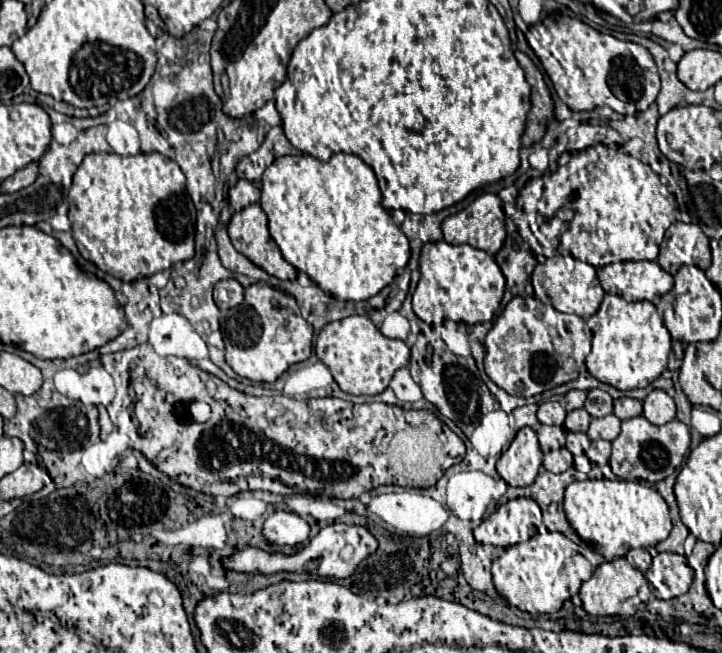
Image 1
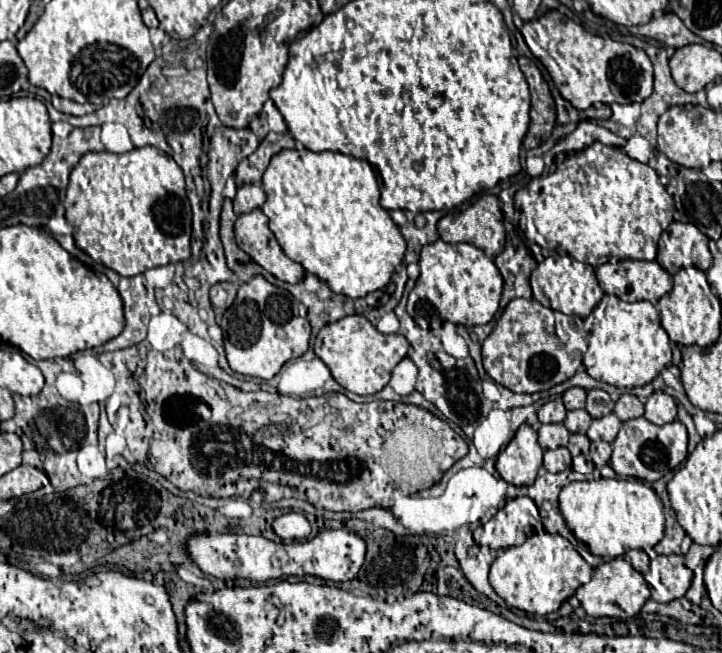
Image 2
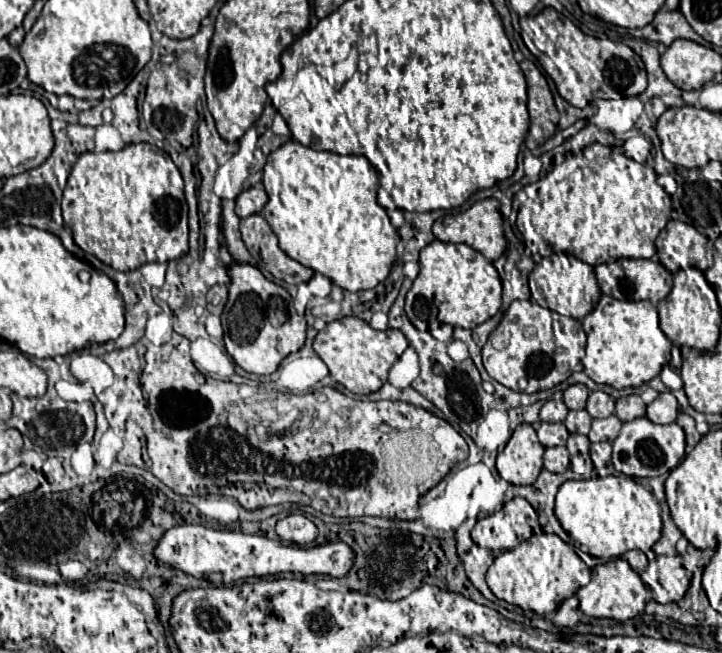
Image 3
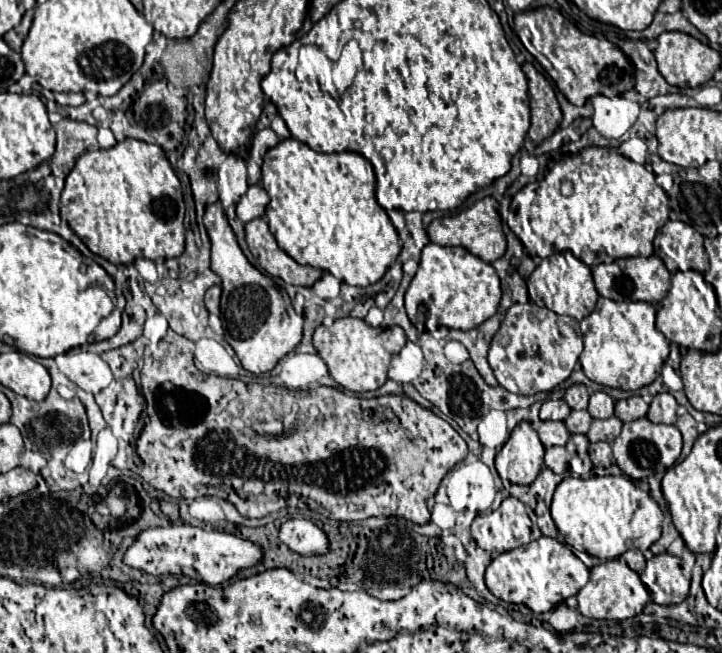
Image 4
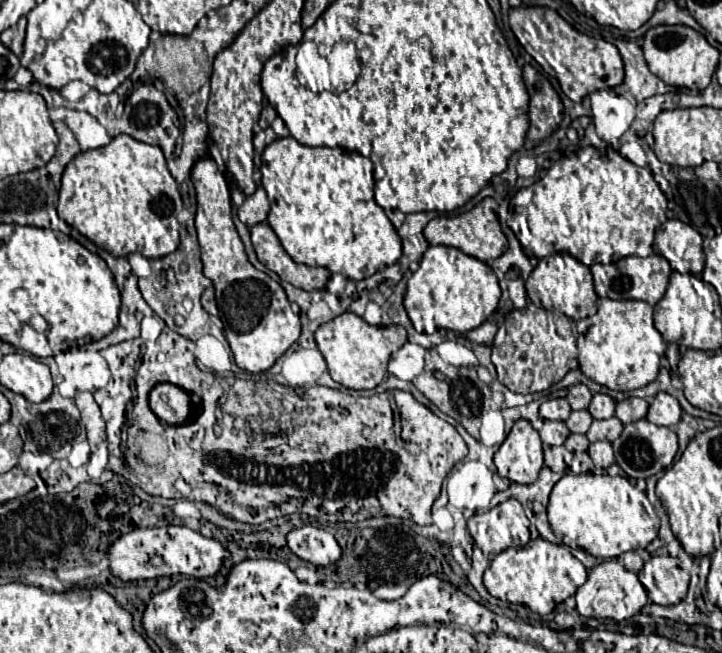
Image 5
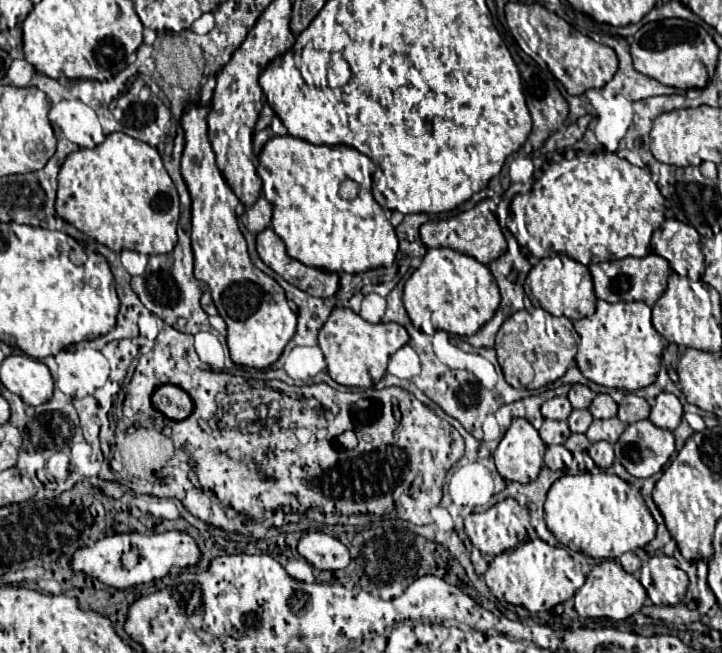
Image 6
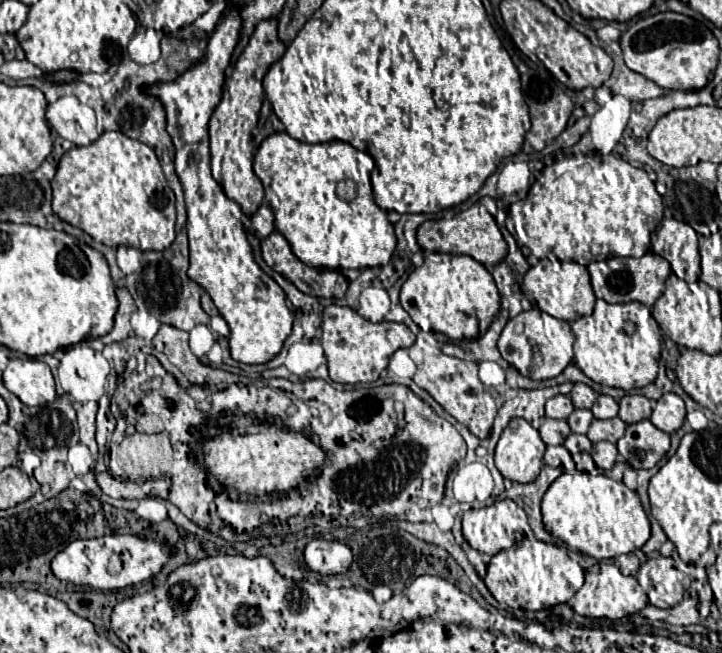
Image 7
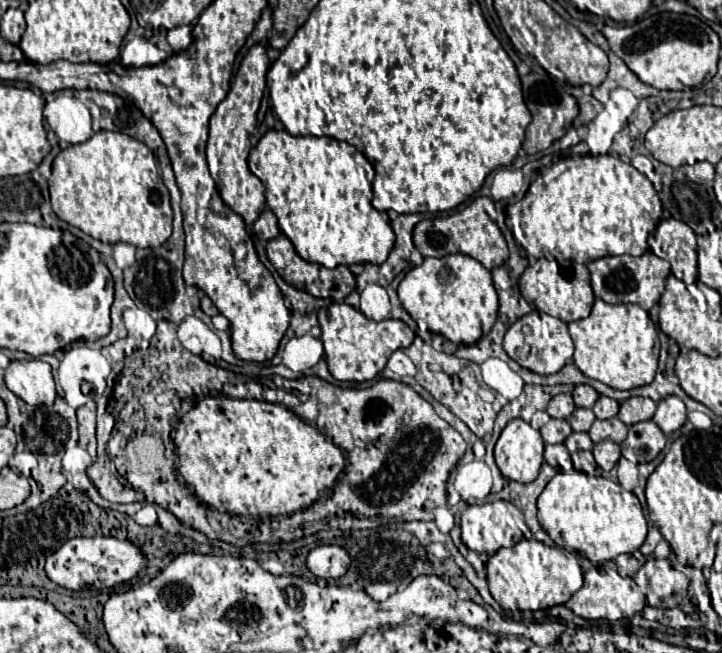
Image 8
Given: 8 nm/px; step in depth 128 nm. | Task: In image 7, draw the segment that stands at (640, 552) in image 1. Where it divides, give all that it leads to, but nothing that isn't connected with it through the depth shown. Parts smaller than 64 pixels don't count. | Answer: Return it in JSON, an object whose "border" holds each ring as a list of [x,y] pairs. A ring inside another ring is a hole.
{"border":[[[622,554],[622,556],[618,556],[616,564],[618,564],[620,572],[628,574],[628,576],[636,576],[636,572],[640,568],[640,562],[638,562],[638,558],[634,554]]]}

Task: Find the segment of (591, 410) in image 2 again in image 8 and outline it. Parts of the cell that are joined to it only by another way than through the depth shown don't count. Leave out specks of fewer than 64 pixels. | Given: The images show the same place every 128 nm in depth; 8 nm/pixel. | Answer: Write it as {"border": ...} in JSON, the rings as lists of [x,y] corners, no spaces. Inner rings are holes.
{"border":[[[600,396],[592,410],[594,410],[596,418],[606,420],[606,418],[614,418],[614,416],[618,414],[618,408],[620,408],[620,406],[618,406],[616,400],[612,400],[612,398],[608,398],[608,396]]]}

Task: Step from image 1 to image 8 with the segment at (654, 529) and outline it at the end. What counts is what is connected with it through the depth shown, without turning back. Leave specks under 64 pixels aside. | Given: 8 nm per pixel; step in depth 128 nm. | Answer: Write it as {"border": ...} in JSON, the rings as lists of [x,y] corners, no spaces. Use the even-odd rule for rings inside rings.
{"border":[[[558,472],[548,482],[548,486],[538,498],[538,522],[558,546],[564,546],[566,550],[576,550],[578,554],[586,556],[592,562],[606,562],[614,560],[624,552],[628,554],[636,552],[644,544],[648,534],[648,524],[634,492],[624,490],[618,482],[612,482],[608,478],[588,476],[584,472],[570,472],[570,474]]]}

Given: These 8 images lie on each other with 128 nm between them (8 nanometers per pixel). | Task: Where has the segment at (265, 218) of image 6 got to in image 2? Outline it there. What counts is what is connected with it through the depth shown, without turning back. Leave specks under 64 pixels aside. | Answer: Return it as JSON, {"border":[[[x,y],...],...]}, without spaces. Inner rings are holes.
{"border":[[[244,184],[238,188],[236,196],[234,196],[234,212],[240,216],[240,214],[246,214],[254,208],[260,208],[266,200],[266,194],[262,188],[254,186],[254,184]]]}

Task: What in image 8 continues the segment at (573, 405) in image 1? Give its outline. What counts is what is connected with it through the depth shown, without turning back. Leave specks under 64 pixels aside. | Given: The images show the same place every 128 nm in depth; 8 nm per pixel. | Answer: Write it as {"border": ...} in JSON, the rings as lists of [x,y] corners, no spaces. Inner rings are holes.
{"border":[[[578,384],[574,388],[572,396],[574,396],[576,406],[582,406],[582,408],[592,408],[594,402],[598,400],[598,392],[592,386],[586,386],[586,384]]]}

